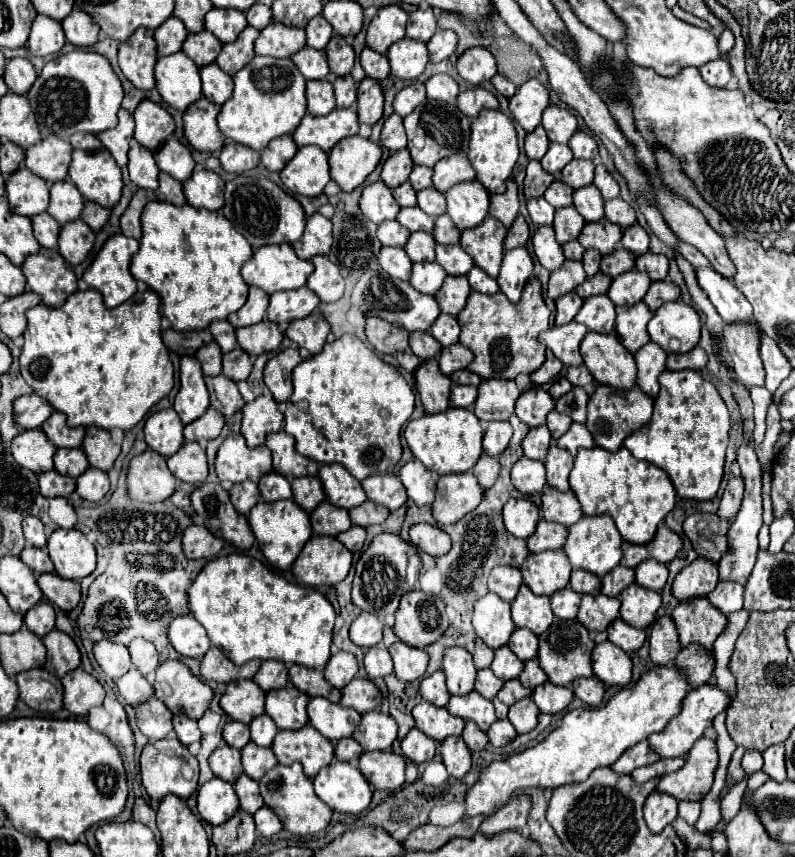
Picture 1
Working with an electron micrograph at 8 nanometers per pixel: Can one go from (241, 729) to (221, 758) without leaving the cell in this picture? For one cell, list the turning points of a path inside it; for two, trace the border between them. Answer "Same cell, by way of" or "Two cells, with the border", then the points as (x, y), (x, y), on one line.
Two cells, with the border (223, 742), (228, 743), (230, 746), (232, 746), (232, 748), (236, 748), (236, 750), (241, 751)

